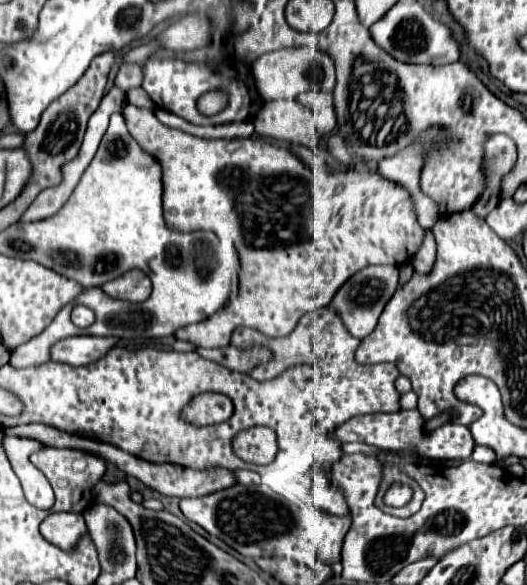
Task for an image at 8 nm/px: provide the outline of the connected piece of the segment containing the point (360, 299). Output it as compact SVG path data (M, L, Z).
M368 266L364 270L360 270L358 274L354 274L334 296L332 300L332 308L336 308L336 312L342 316L346 328L350 330L350 334L354 334L356 338L366 338L366 334L372 332L372 328L376 328L378 316L382 314L386 302L392 298L394 290L398 284L398 268L396 266Z

